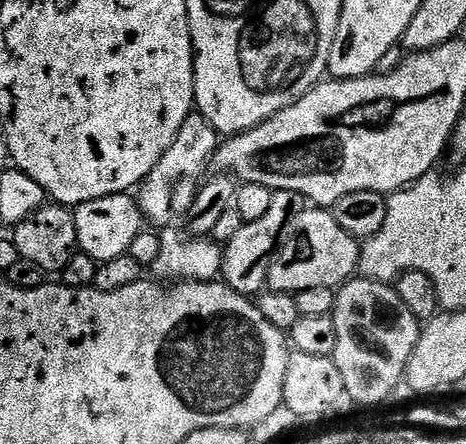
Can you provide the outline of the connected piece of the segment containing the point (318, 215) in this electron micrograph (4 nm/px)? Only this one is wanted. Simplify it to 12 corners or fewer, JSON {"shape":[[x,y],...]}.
{"shape":[[307,206],[268,270],[271,292],[337,289],[359,241]]}

